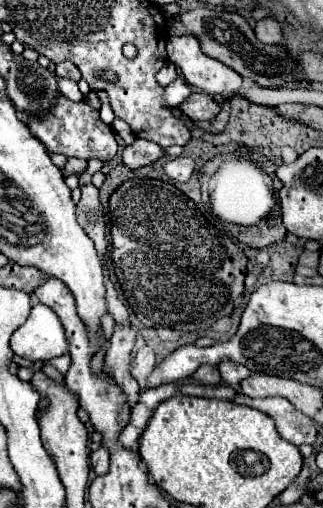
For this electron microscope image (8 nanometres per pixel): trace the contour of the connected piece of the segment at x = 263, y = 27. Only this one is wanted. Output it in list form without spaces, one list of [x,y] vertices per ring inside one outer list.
[[[262,19],[256,23],[256,37],[266,45],[280,45],[282,43],[282,31],[278,21],[274,19]]]

